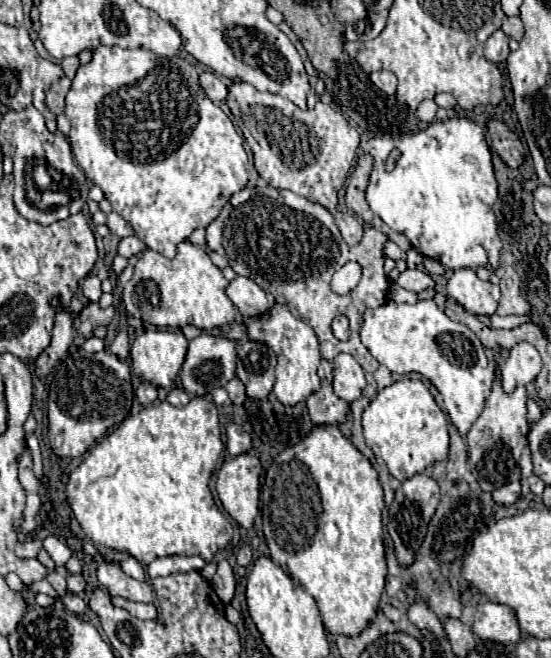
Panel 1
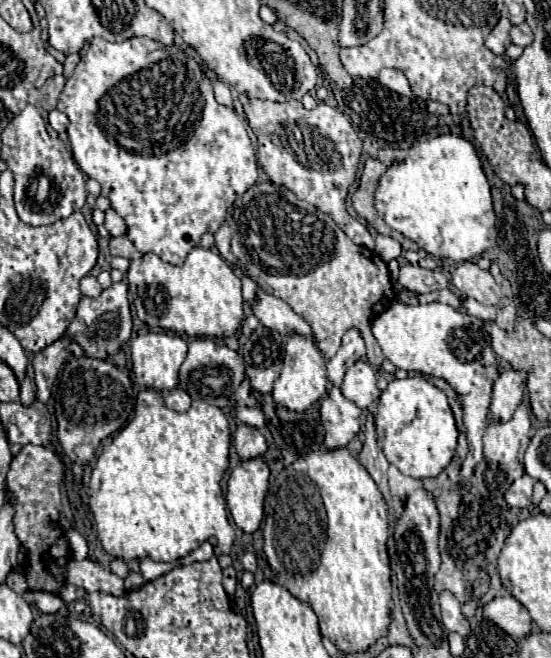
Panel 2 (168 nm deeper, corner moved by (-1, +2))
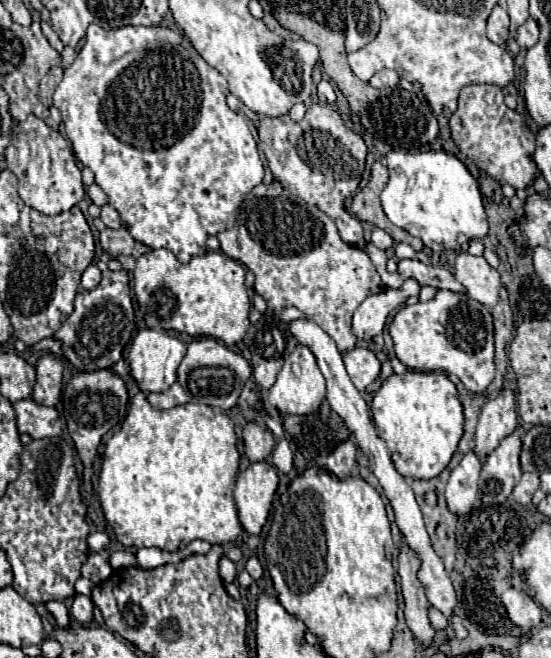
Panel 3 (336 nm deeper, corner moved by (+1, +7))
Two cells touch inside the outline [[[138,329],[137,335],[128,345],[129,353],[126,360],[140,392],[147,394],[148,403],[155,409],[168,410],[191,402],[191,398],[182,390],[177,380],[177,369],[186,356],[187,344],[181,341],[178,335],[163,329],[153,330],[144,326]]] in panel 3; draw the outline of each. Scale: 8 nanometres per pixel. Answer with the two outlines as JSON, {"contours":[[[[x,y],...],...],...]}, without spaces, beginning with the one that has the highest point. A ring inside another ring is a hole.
{"contours":[[[[144,326],[138,328],[137,335],[128,345],[127,363],[132,377],[138,383],[140,392],[167,391],[177,381],[177,369],[186,356],[187,344],[178,338],[178,335],[167,331],[150,329]]],[[[178,380],[175,381],[167,391],[148,393],[147,400],[151,407],[161,410],[184,406],[185,403],[192,401],[188,394],[182,390]]]]}

